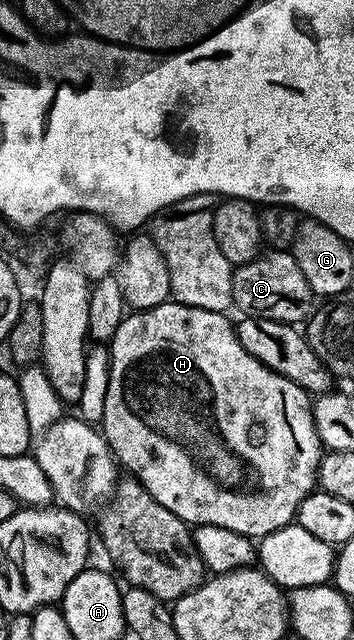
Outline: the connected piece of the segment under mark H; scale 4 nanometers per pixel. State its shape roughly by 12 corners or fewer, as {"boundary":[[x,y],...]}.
{"boundary":[[129,311],[102,433],[189,526],[317,487],[313,401],[223,312]]}

